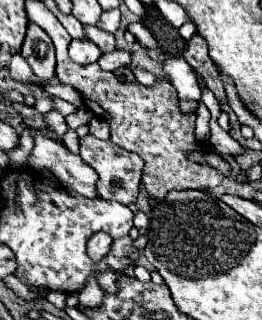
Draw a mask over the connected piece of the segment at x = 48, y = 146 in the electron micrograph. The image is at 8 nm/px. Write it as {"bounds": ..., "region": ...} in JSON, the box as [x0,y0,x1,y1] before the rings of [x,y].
{"bounds":[28,129,98,199],"region":[[[32,129],[34,151],[28,159],[28,165],[34,171],[48,169],[52,171],[64,187],[70,187],[76,195],[94,199],[96,197],[96,181],[98,173],[94,167],[82,161],[80,155],[72,155],[62,143],[50,139],[42,129]]]}

